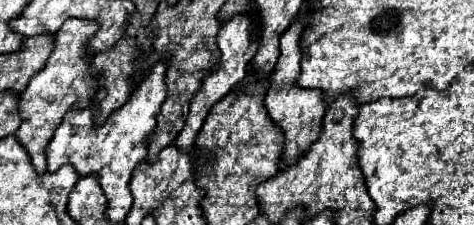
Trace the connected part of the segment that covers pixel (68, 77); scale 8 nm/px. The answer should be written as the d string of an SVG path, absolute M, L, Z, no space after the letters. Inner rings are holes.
M70 18L64 22L64 26L54 36L56 48L50 54L46 66L34 74L26 86L26 90L20 94L20 116L22 126L18 128L16 136L26 146L34 168L38 174L46 172L46 148L54 136L54 130L62 122L66 110L74 104L86 106L86 102L92 98L94 88L98 86L98 78L90 74L90 38L98 32L100 24L96 20L84 20L84 18Z

